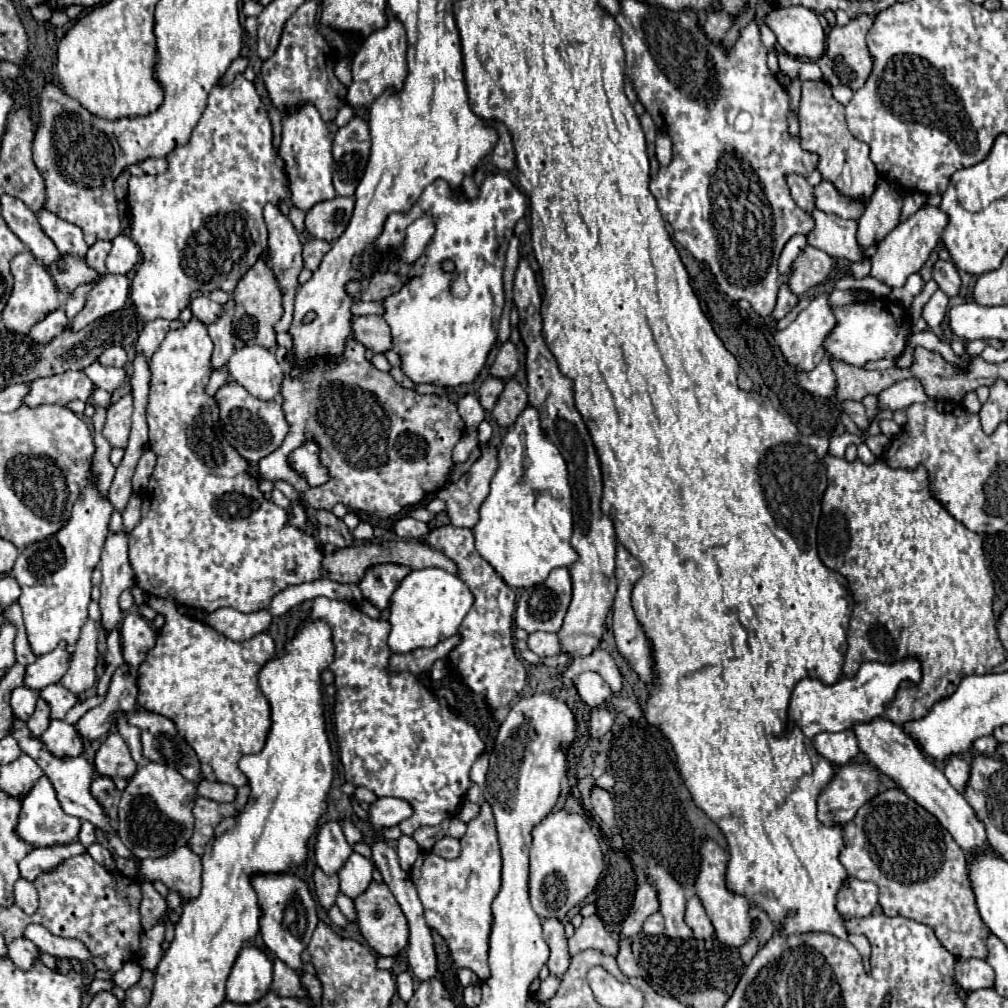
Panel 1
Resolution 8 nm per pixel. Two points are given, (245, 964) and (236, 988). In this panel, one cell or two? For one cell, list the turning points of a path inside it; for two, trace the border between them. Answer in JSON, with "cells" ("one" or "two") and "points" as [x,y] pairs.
{"cells":"one","points":[[242,975]]}

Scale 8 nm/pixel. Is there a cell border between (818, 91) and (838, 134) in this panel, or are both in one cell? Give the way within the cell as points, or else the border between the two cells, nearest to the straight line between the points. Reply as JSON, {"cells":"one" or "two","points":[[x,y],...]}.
{"cells":"one","points":[[835,108]]}

